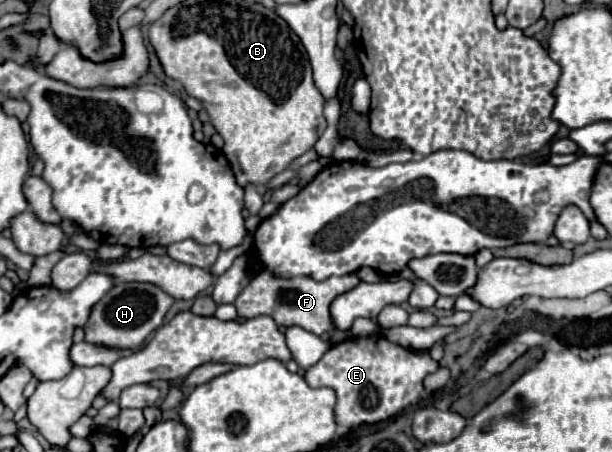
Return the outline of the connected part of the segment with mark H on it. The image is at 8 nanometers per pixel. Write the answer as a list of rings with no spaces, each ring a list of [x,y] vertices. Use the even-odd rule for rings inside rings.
[[[116,282],[112,290],[92,306],[88,322],[84,326],[84,340],[114,350],[138,350],[144,346],[146,338],[164,322],[164,316],[172,304],[174,298],[154,284]]]

